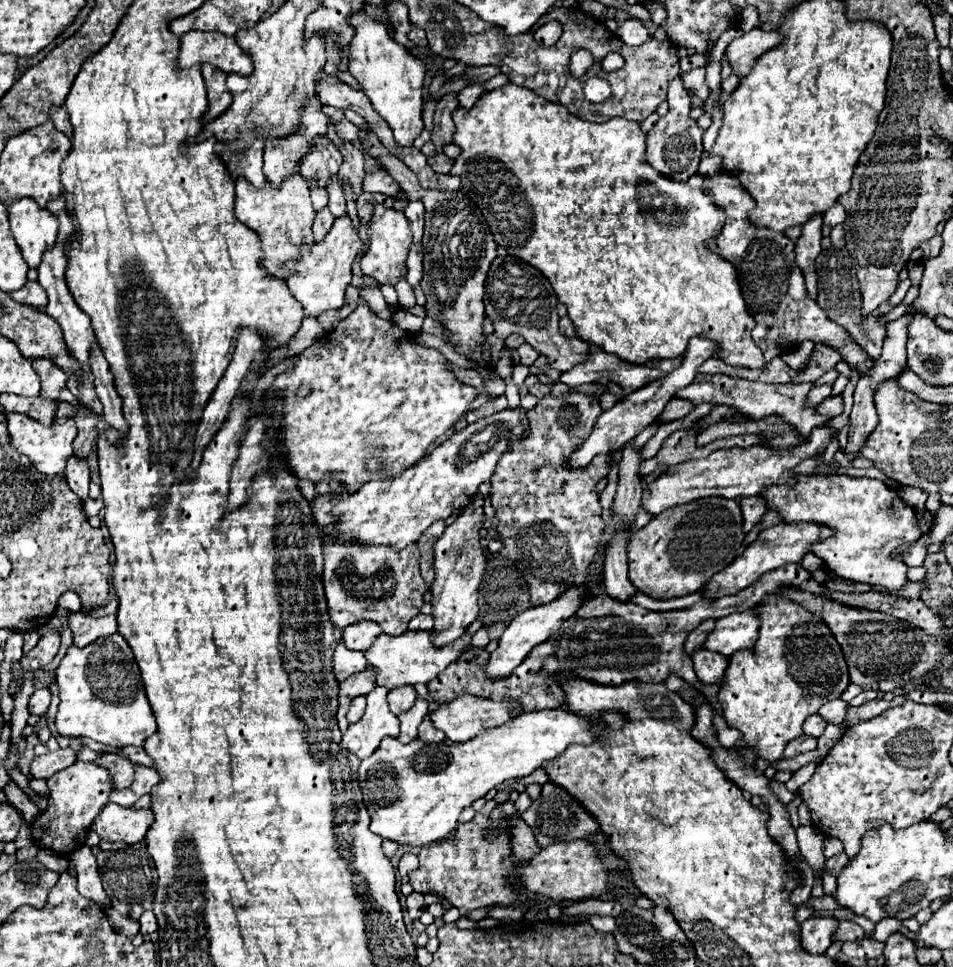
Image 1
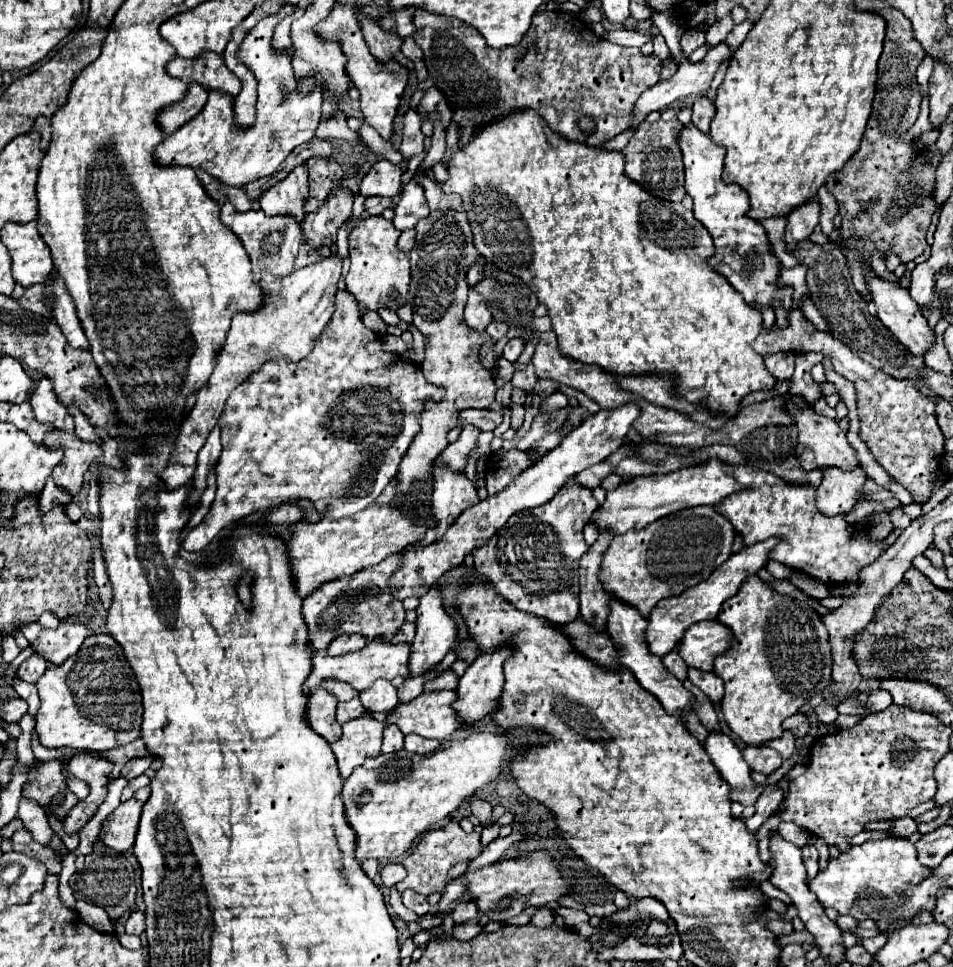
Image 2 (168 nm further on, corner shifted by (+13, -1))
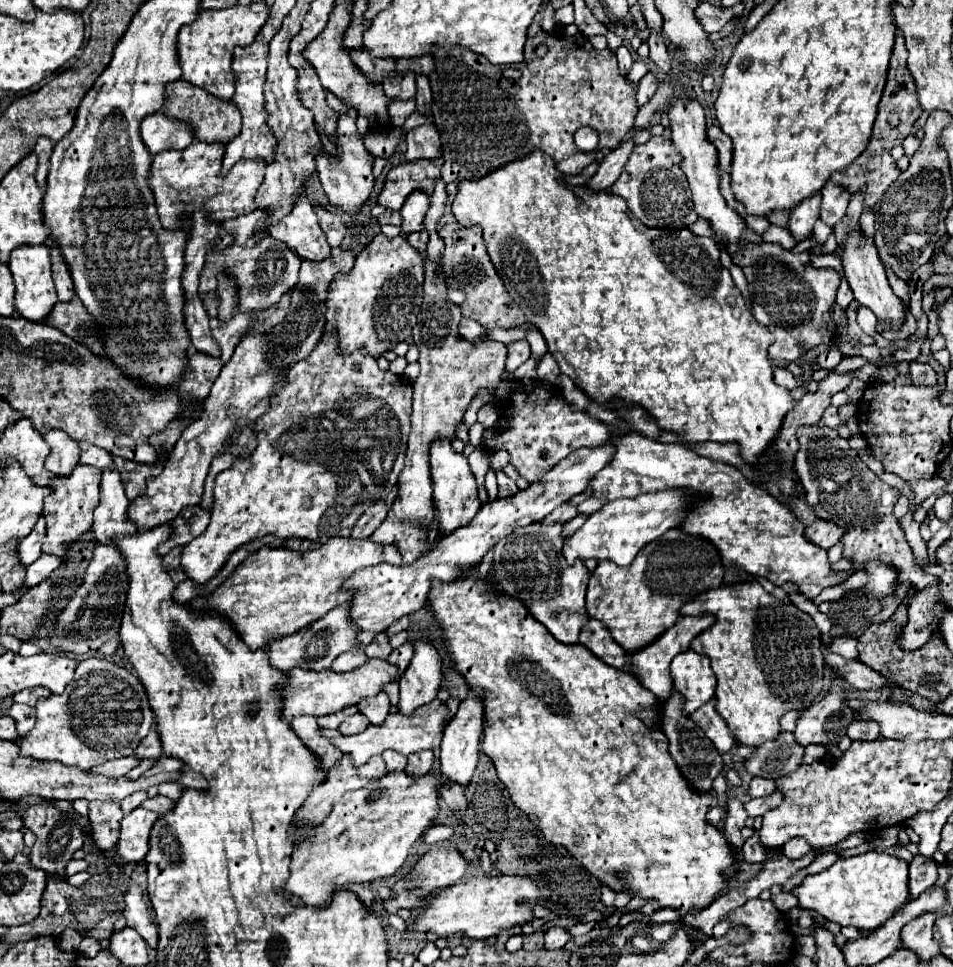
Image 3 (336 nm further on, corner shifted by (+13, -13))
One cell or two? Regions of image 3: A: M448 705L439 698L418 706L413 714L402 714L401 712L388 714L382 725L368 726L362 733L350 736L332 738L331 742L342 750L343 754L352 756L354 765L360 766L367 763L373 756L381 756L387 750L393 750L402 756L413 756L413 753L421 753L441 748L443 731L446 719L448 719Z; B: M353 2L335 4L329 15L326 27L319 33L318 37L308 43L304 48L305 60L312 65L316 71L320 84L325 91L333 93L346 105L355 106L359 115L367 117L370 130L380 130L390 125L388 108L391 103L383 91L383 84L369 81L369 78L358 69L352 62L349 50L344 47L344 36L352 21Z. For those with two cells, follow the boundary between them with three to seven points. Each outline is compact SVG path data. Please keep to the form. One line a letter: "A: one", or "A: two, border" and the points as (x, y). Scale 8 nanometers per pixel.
A: one
B: one

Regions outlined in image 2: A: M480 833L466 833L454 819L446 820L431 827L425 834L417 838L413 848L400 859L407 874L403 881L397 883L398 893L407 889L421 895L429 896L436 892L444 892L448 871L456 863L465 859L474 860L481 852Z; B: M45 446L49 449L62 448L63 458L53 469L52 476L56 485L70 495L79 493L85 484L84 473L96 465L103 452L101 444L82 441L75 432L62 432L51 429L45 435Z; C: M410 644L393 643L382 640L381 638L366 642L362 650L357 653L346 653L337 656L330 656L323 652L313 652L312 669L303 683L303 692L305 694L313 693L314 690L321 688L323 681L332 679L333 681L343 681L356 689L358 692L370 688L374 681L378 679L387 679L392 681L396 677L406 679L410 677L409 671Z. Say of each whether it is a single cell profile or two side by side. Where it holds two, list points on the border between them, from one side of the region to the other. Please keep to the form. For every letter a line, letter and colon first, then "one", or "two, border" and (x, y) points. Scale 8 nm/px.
A: one
B: one
C: one

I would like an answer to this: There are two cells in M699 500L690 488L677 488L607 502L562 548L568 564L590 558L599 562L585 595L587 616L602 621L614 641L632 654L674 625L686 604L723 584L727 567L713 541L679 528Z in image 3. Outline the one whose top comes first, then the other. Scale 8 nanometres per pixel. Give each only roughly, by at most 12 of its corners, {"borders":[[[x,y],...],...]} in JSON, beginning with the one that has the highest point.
{"borders":[[[677,488],[607,502],[567,539],[568,564],[628,567],[699,500]],[[669,529],[585,595],[632,654],[721,588],[713,541]]]}

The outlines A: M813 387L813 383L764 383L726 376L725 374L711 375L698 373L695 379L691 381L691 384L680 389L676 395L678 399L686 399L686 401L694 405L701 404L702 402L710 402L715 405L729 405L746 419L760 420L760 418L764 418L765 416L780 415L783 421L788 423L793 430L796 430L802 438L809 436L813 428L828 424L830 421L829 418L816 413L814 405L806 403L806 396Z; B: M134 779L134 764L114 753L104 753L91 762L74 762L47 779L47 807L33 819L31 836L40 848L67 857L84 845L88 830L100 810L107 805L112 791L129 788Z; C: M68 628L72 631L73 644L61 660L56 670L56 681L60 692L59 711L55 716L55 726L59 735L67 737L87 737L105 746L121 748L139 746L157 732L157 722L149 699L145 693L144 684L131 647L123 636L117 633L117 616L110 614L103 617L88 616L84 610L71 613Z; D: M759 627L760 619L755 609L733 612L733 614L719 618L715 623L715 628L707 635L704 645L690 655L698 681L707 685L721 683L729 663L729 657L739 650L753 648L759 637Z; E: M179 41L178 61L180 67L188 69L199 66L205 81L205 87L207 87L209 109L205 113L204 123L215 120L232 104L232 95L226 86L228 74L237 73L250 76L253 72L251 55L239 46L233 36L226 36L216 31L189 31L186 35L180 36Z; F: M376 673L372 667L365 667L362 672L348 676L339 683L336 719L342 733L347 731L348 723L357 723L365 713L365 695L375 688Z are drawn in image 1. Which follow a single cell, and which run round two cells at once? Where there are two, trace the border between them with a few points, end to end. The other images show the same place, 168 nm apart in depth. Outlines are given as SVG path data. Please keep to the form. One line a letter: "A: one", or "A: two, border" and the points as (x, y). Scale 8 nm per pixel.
A: one
B: two, border (93, 763), (100, 765), (106, 770), (110, 778), (112, 790)
C: two, border (116, 633), (98, 638), (83, 647), (78, 647), (74, 642)
D: two, border (703, 645), (712, 651), (721, 652), (728, 657)
E: two, border (199, 66), (203, 62), (207, 62), (227, 74)
F: two, border (364, 695), (358, 695), (348, 705), (345, 715), (348, 722)

